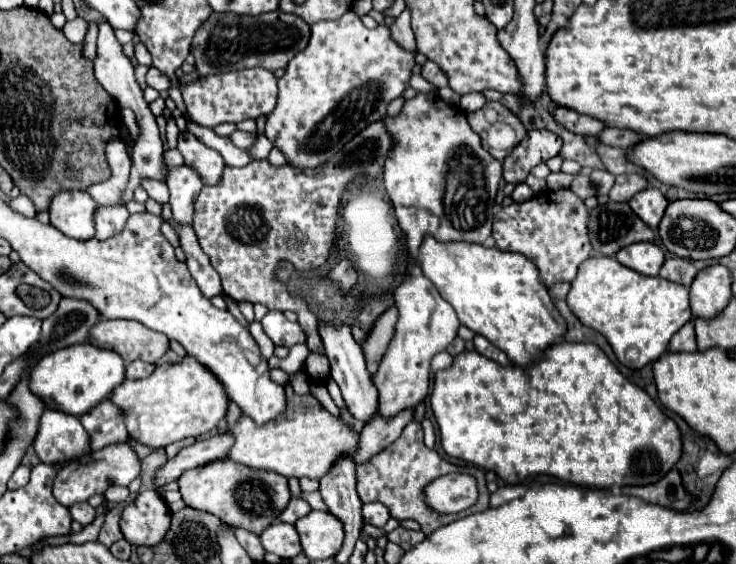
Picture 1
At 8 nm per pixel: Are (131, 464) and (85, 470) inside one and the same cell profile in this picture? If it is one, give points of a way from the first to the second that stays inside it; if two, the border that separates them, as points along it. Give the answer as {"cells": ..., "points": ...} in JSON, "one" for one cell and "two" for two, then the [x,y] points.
{"cells":"one","points":[[108,468]]}

